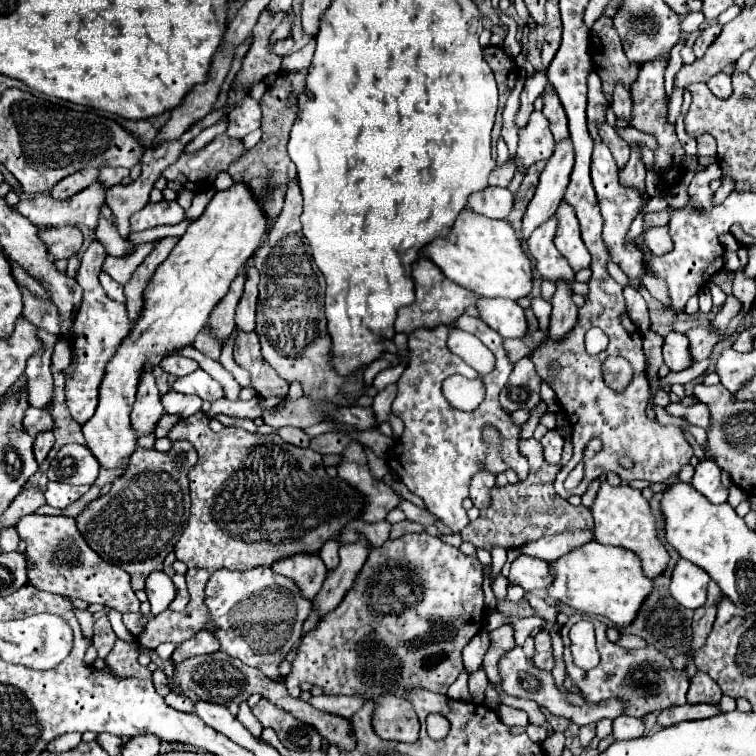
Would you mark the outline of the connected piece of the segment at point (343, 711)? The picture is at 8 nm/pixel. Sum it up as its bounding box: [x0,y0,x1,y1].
[308,694,366,718]

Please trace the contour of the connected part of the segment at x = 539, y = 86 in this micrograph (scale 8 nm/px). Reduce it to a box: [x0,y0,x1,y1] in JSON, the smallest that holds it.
[514,72,548,130]

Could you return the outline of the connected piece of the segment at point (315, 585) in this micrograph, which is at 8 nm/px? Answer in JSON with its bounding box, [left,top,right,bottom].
[270,552,328,600]

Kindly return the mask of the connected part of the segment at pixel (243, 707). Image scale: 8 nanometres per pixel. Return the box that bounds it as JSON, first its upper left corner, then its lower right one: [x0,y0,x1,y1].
[236,701,263,738]

